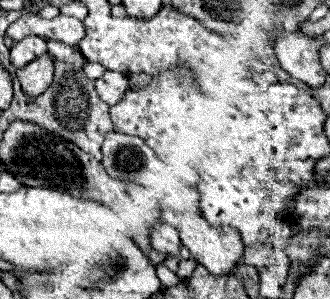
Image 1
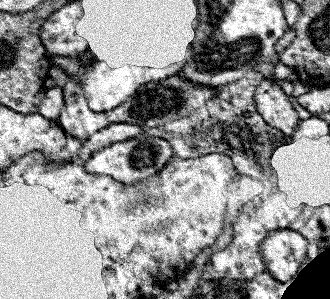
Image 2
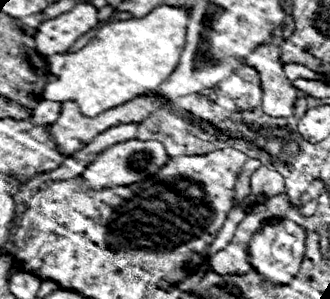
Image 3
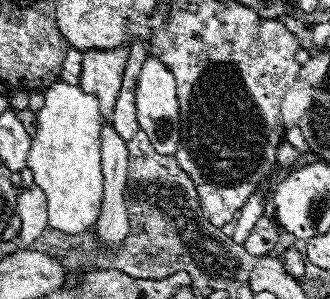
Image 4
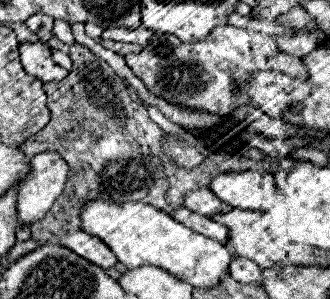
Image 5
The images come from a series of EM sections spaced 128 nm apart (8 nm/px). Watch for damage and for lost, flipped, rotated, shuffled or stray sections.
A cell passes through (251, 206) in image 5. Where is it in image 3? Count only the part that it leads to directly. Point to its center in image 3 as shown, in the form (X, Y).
(129, 162)

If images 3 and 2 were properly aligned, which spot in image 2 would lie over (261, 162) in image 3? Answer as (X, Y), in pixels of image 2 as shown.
(254, 172)

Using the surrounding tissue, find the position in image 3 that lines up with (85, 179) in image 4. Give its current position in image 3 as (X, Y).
(138, 70)

